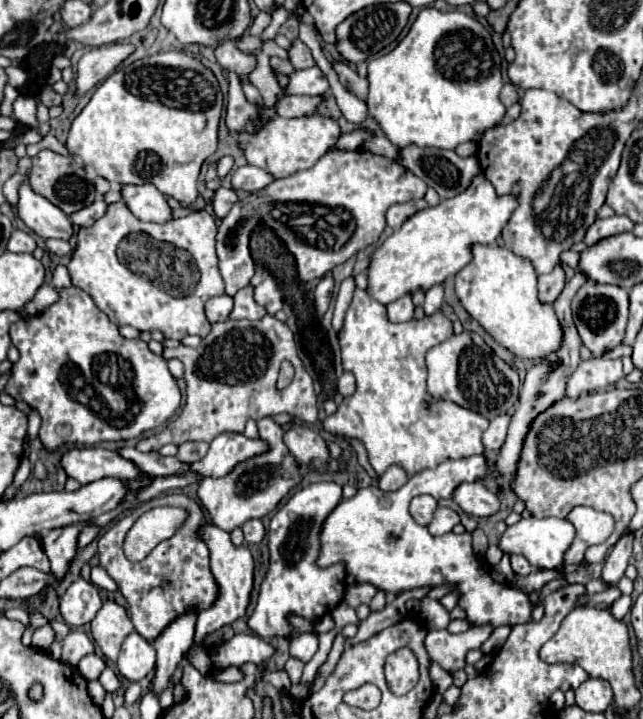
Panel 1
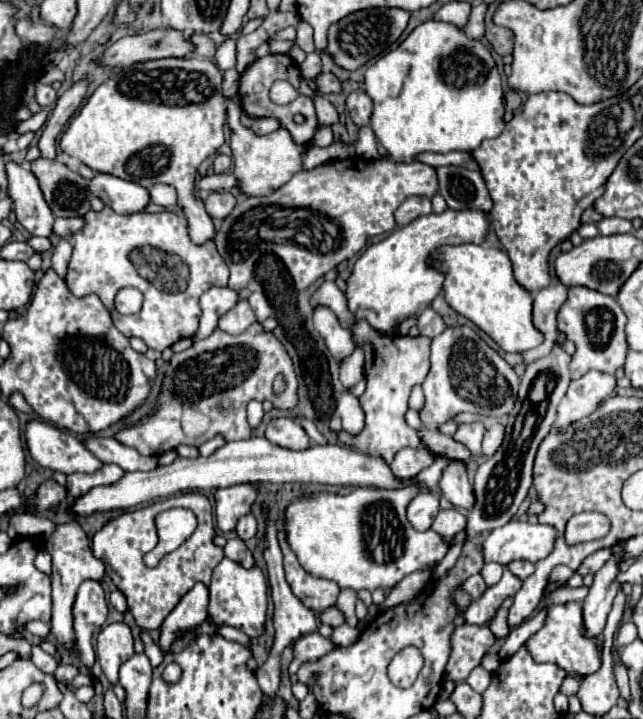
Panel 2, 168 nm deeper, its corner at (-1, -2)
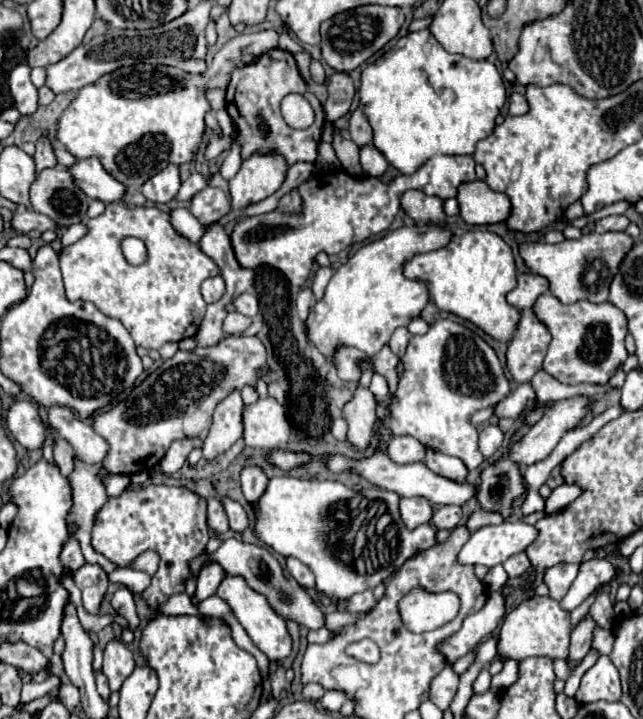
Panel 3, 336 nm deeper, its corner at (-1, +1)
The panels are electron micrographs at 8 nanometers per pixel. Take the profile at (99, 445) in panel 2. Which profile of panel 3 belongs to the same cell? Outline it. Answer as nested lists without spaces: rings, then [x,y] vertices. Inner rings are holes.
[[[49,406],[49,422],[57,434],[71,442],[75,456],[87,464],[97,464],[107,456],[107,442],[93,432],[91,424],[77,418],[75,412],[67,406]]]

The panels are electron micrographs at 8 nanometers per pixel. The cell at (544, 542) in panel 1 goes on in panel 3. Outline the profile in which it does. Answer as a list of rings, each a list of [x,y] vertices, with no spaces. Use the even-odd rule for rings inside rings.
[[[515,518],[499,526],[483,526],[471,534],[457,560],[459,564],[483,564],[491,568],[503,564],[509,556],[523,552],[535,536],[535,526]]]

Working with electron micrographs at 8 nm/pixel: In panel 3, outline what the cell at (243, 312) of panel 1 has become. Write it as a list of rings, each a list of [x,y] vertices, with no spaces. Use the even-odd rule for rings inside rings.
[[[229,312],[223,320],[223,330],[225,330],[225,334],[235,336],[235,334],[241,334],[245,328],[249,328],[249,324],[251,324],[251,318],[247,318],[239,312]]]

